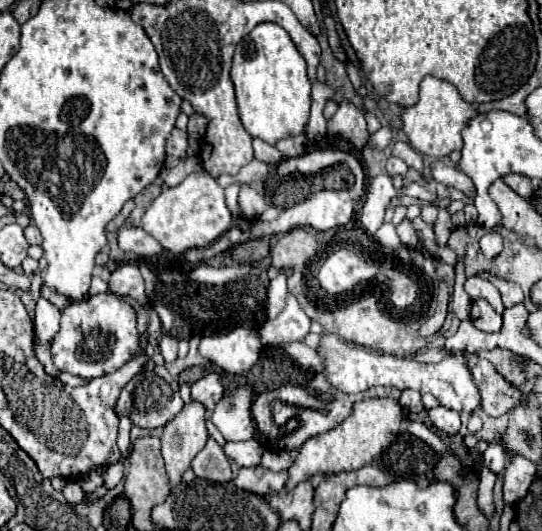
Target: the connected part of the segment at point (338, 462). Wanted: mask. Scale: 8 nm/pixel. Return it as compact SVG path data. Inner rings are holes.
M378 397L378 399L362 399L354 403L352 413L334 429L320 433L306 441L306 445L300 447L300 455L290 467L290 479L288 485L294 487L296 483L308 479L308 475L316 473L338 473L338 471L350 471L350 469L360 469L366 465L366 461L374 461L380 457L384 449L390 447L390 443L402 433L416 435L418 439L426 441L430 447L434 447L438 453L446 451L446 445L432 433L428 427L422 427L422 423L410 421L402 409L402 405L396 399L390 397Z

